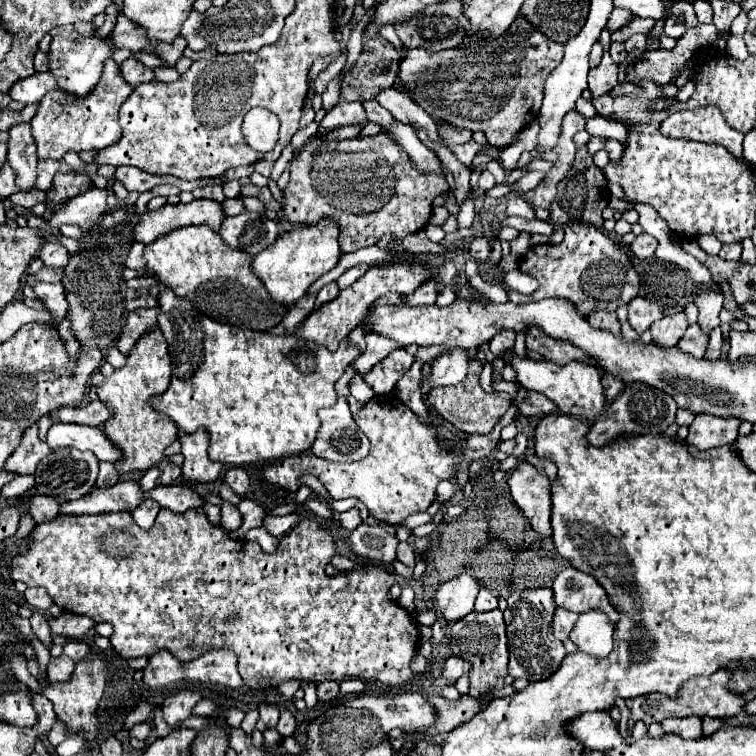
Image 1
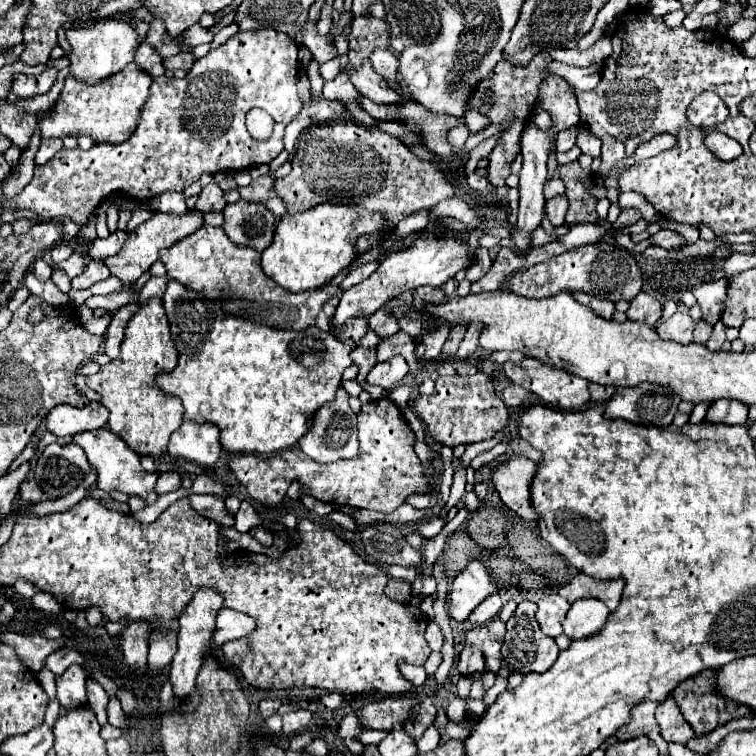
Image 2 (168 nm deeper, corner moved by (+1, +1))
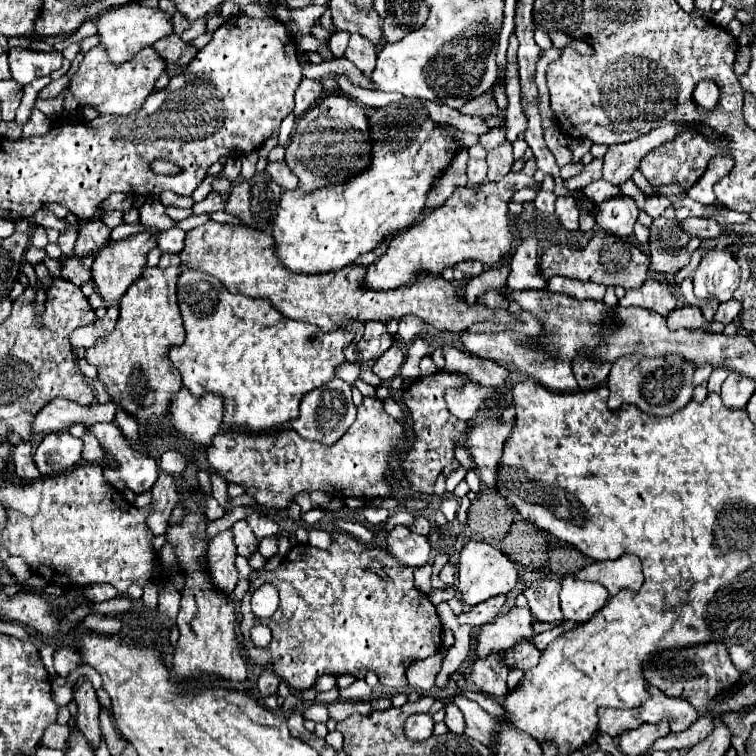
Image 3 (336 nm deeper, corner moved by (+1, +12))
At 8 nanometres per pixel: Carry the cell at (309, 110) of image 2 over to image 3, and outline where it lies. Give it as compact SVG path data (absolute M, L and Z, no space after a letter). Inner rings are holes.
M302 78L298 90L296 90L296 106L294 106L294 116L300 118L306 110L310 110L316 102L320 102L326 96L326 90L322 88L320 80L312 78Z

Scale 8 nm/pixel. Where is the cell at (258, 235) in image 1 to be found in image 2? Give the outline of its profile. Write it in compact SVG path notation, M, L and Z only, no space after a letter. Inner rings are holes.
M236 201L224 207L224 233L236 245L246 245L256 251L264 251L272 243L276 219L264 203Z

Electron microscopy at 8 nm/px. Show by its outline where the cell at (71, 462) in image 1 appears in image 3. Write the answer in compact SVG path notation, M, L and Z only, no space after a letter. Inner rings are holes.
M68 432L46 434L34 454L36 468L42 476L68 472L82 460L82 446L82 438L74 438Z

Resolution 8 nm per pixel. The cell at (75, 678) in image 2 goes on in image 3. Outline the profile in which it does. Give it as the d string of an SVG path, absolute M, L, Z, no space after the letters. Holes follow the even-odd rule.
M80 676L72 684L72 696L74 696L74 702L78 706L76 724L78 724L80 732L84 732L84 736L88 736L88 740L92 740L92 744L98 746L100 738L102 738L100 726L98 726L100 702L96 698L96 690L92 688L92 682L86 676Z

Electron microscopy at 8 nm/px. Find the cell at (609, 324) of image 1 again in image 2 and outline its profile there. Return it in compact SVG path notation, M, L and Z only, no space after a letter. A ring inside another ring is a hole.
M572 291L572 295L582 303L582 305L588 305L592 311L596 311L598 315L602 315L604 319L612 319L612 313L614 313L614 303L608 301L608 299L600 299L600 297L594 297L594 295L588 295L584 291Z

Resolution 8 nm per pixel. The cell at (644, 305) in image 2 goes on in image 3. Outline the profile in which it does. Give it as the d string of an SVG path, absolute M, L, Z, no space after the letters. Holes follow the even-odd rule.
M646 280L638 290L626 290L626 296L620 300L620 306L640 306L666 316L672 308L678 306L678 302L666 286L654 280Z

